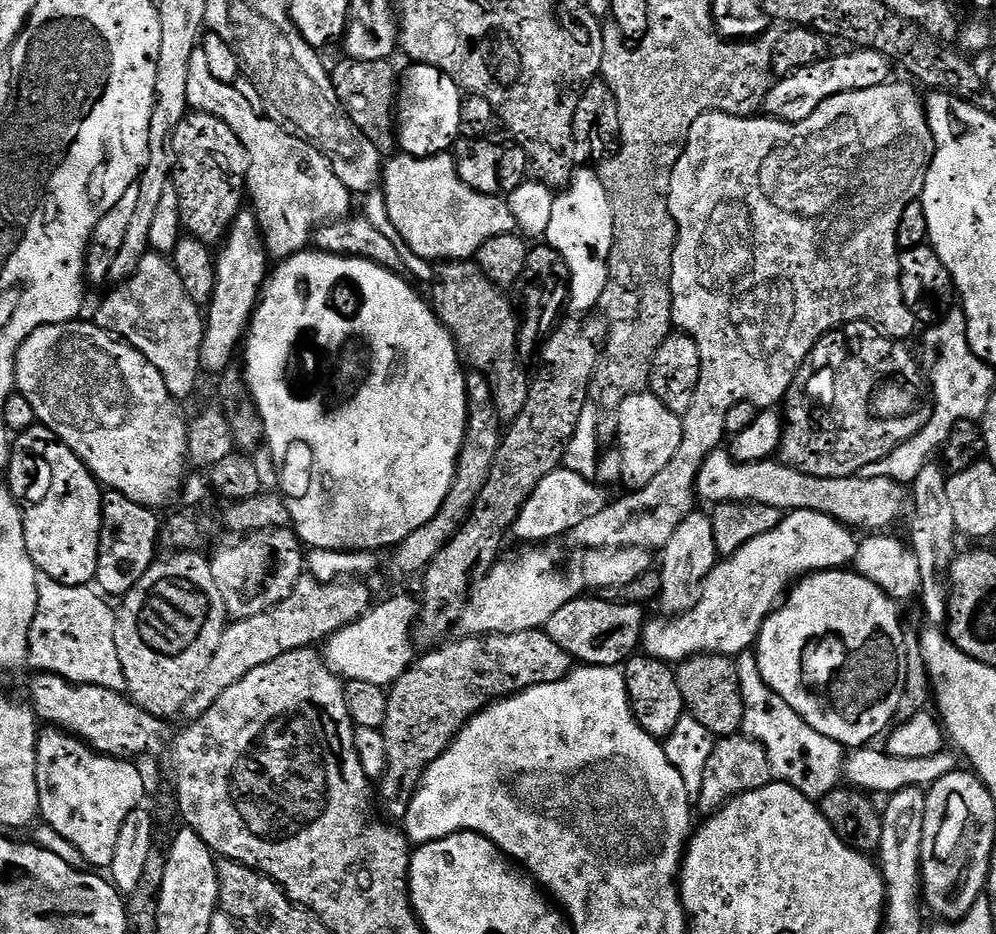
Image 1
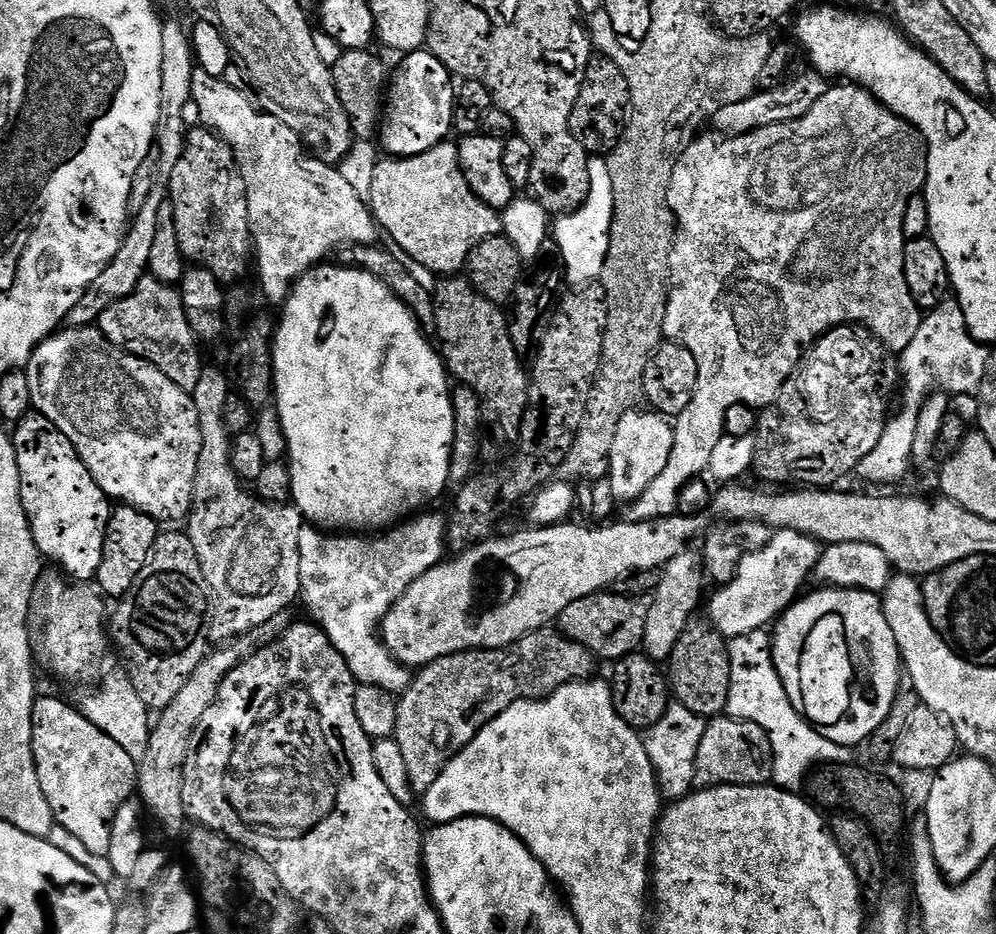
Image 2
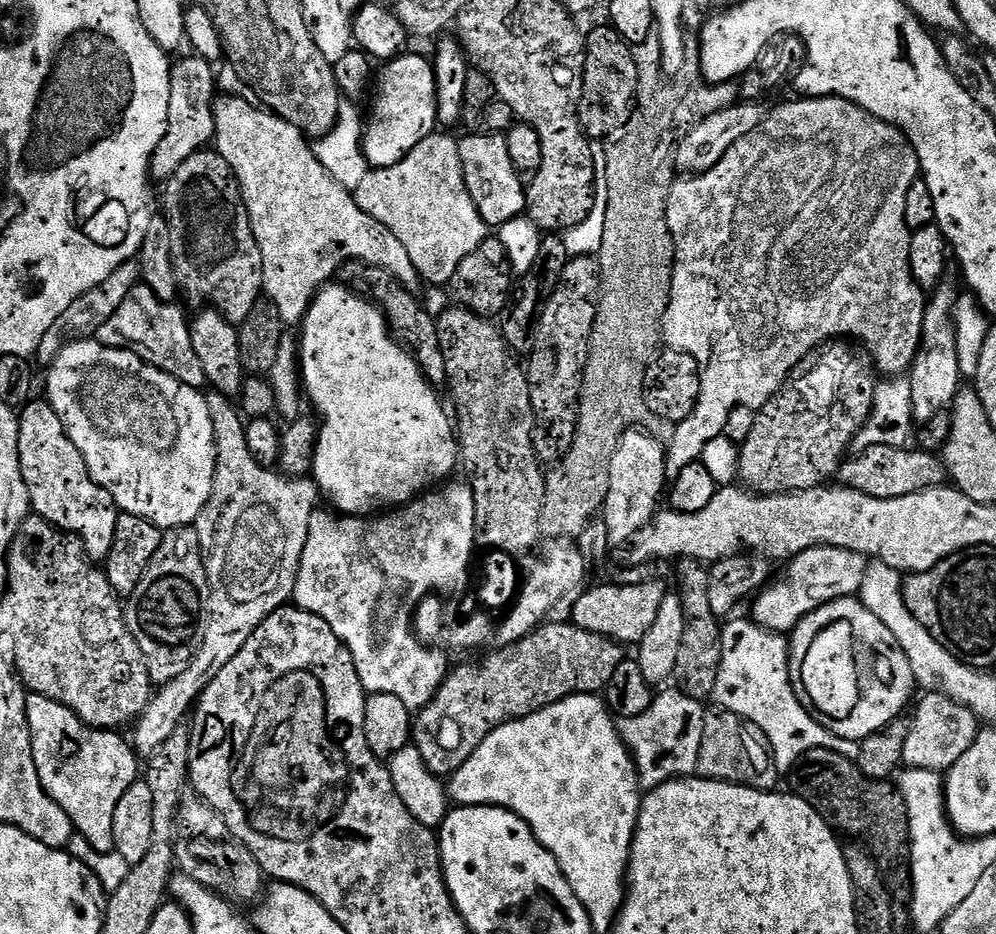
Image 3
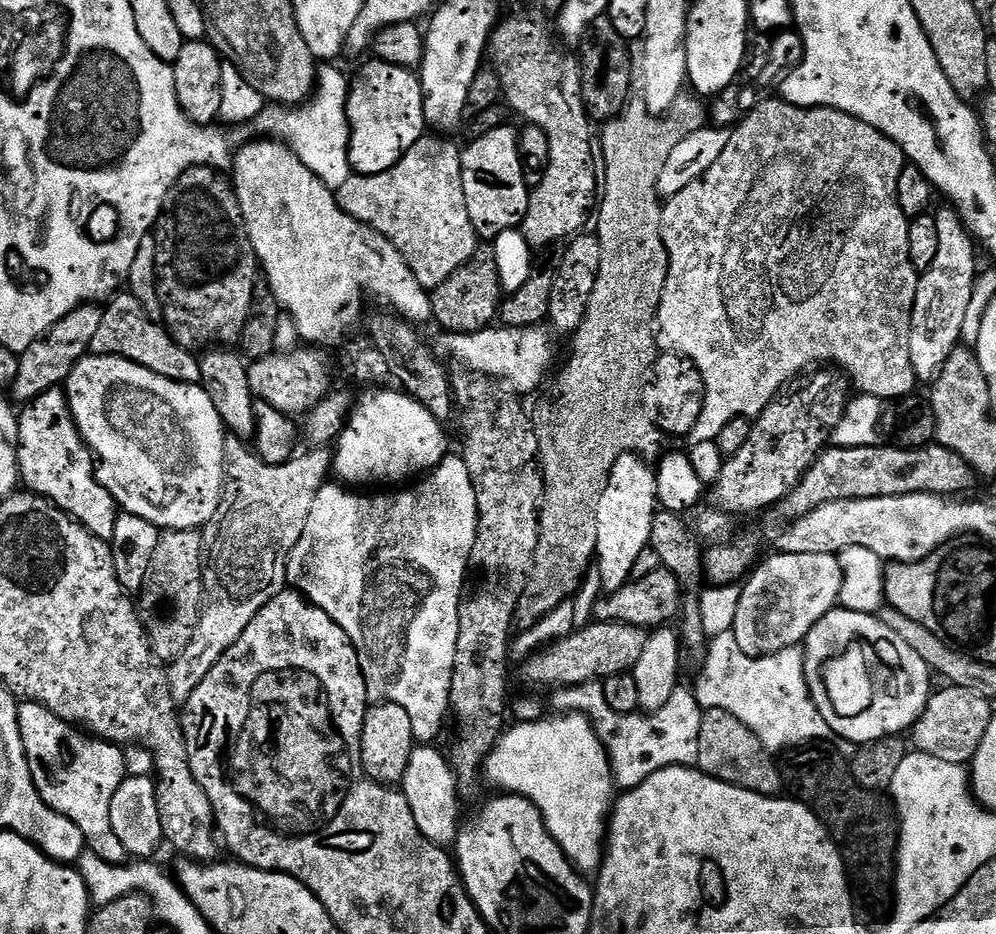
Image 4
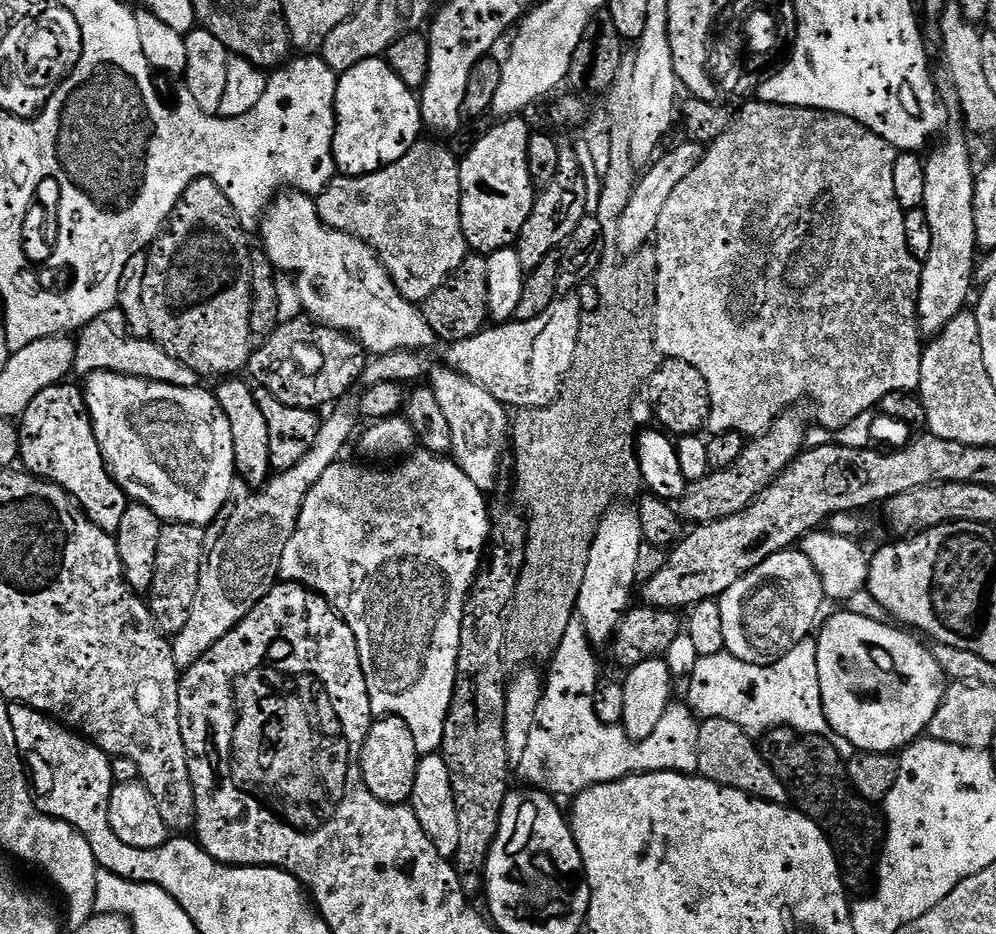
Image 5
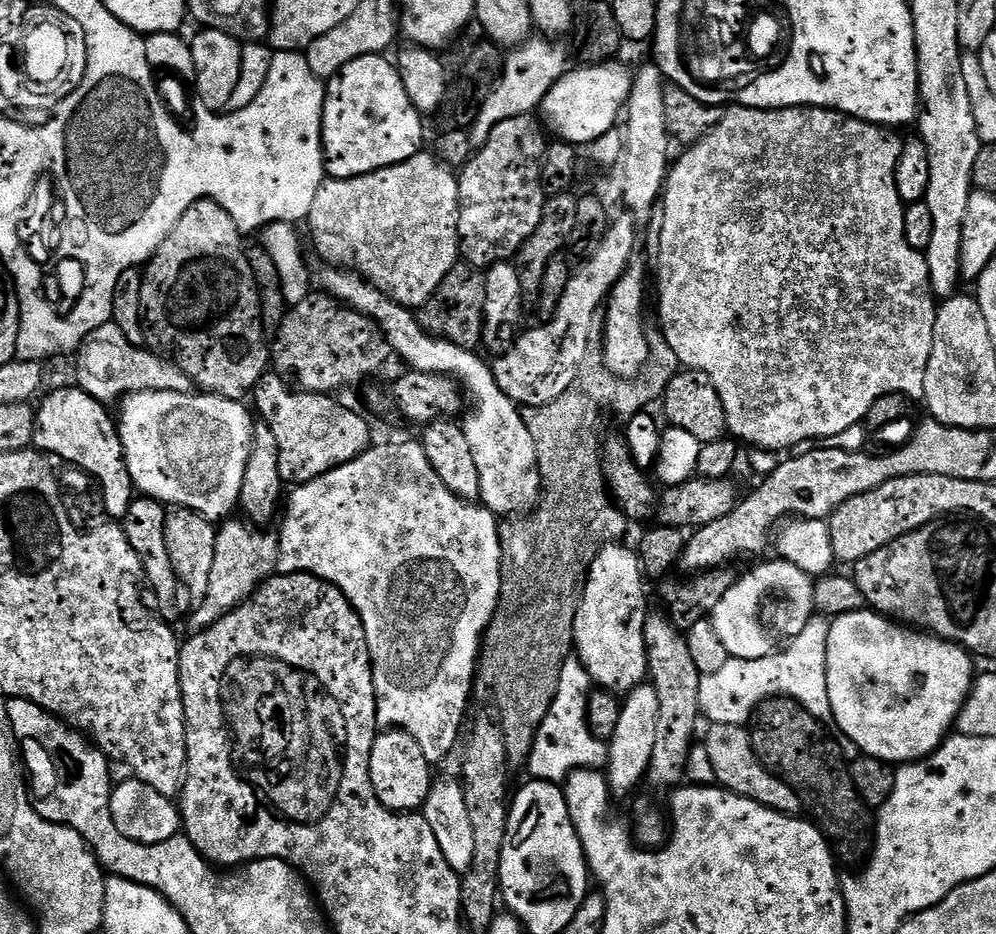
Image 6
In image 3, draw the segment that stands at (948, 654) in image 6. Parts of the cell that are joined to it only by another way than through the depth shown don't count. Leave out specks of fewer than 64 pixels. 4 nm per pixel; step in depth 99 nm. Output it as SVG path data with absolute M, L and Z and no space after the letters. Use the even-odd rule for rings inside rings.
M856 598L831 600L829 604L824 604L818 610L814 610L808 616L801 618L798 626L793 628L790 633L788 669L790 670L790 678L792 679L792 689L796 691L798 699L810 709L812 715L816 717L820 725L826 730L830 730L835 736L842 737L844 740L859 742L866 739L870 734L882 730L890 721L897 719L903 713L900 711L907 706L908 699L912 696L912 688L914 689L912 667L902 650L902 646L898 646L894 634L890 634L890 630L886 630L886 626L882 626L882 622L878 622L878 618L874 614L870 614L870 610L866 610L866 606L861 604L859 599Z

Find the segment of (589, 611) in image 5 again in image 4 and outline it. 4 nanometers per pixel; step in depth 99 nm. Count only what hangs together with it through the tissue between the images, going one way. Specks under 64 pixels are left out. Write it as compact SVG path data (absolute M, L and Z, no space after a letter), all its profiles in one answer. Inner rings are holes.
M627 452L610 470L606 490L598 501L598 546L594 557L595 571L602 578L605 593L617 592L632 579L634 561L650 547L650 530L658 511L656 473L643 455Z

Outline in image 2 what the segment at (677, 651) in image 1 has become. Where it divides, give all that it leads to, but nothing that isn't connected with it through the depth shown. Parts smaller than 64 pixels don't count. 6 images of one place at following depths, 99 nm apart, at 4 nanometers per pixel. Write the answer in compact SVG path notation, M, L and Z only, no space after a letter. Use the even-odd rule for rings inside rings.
M776 530L768 545L742 558L736 577L729 584L715 589L712 601L711 596L707 601L707 619L725 638L767 629L805 591L804 583L815 573L821 555L822 544L813 536L794 530Z

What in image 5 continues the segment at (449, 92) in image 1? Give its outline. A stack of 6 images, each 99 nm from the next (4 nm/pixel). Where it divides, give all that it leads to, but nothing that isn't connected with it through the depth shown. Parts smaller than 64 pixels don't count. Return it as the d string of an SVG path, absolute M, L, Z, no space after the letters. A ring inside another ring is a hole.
M377 58L358 62L358 66L339 73L336 94L336 133L332 143L332 157L336 163L337 173L346 176L365 176L382 170L405 156L418 143L421 136L420 101L417 93L408 88L406 82L398 78L398 74L394 74L387 59Z

